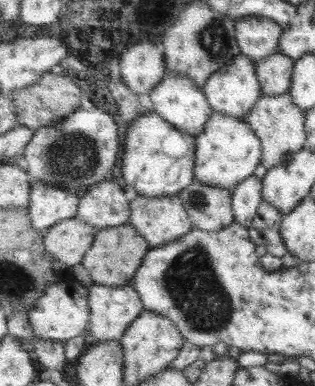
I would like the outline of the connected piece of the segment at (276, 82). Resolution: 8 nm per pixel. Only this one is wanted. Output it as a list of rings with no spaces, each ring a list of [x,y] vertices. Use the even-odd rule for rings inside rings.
[[[278,52],[255,63],[264,95],[276,96],[290,90],[295,61],[291,56]]]

